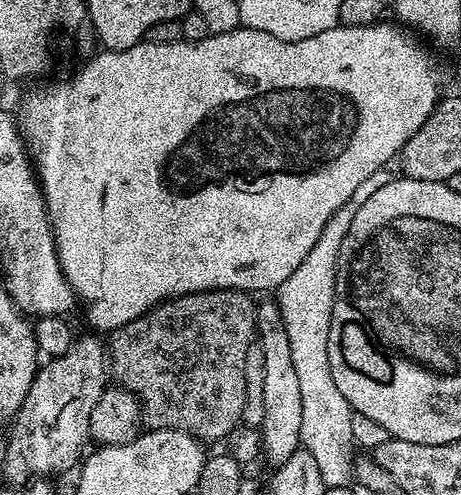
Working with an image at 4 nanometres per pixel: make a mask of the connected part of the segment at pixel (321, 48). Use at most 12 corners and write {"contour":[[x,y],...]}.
{"contour":[[398,22],[19,103],[110,333],[274,292],[441,98]]}

